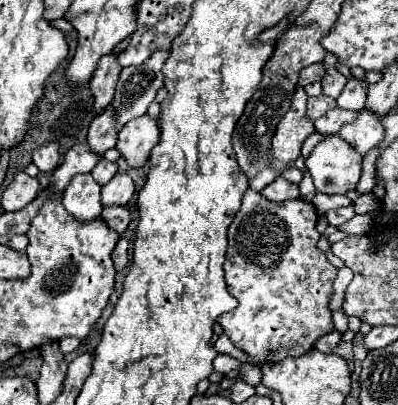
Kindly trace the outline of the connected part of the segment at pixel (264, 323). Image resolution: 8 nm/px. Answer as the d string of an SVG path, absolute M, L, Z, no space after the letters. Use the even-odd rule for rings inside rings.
M247 189L241 209L229 227L225 281L239 305L217 317L235 347L253 357L255 365L277 363L313 349L315 341L333 331L329 297L337 267L317 249L317 209L305 199L275 203Z

